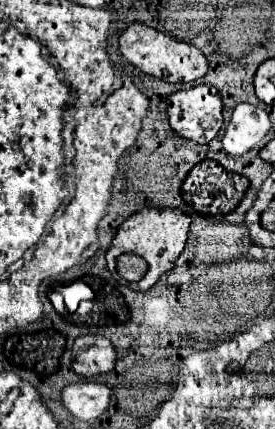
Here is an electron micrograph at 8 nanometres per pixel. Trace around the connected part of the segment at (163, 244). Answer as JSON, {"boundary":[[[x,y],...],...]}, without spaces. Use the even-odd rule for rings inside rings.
{"boundary":[[[143,208],[135,214],[131,214],[115,230],[115,236],[113,236],[111,246],[107,250],[107,256],[105,256],[107,268],[115,274],[115,258],[123,252],[131,252],[131,254],[141,256],[147,262],[147,272],[141,280],[131,282],[129,288],[141,290],[141,292],[149,290],[159,280],[159,276],[173,266],[175,258],[181,254],[181,250],[185,246],[185,240],[187,240],[189,224],[191,224],[191,218],[183,210],[175,210],[175,208]]]}

